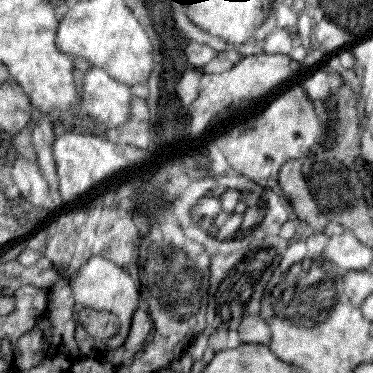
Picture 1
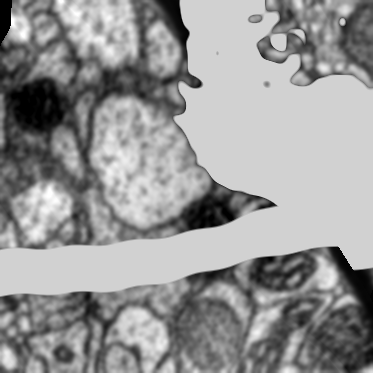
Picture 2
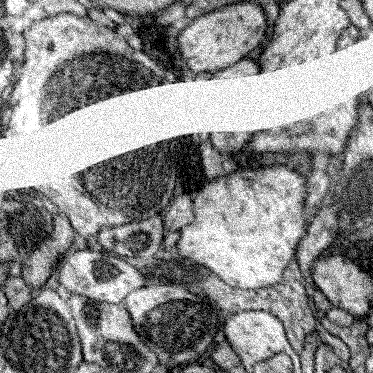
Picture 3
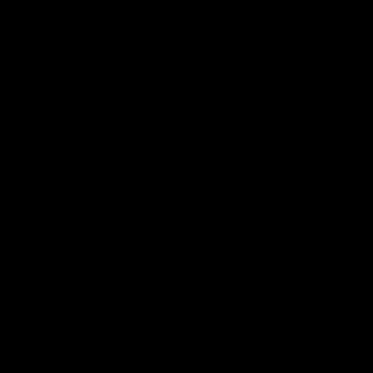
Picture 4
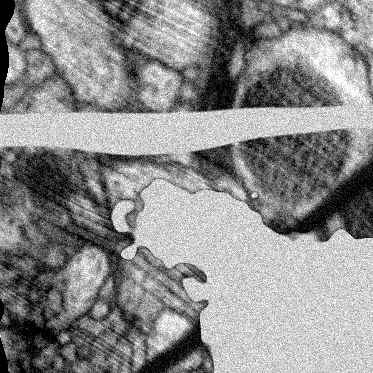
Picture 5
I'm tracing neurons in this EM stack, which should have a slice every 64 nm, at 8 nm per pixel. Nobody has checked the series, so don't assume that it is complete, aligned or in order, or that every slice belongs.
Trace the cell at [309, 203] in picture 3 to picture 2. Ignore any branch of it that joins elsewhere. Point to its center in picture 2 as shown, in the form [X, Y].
[83, 105]

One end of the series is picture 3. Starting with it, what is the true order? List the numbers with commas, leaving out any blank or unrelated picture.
3, 2, 5, 1

